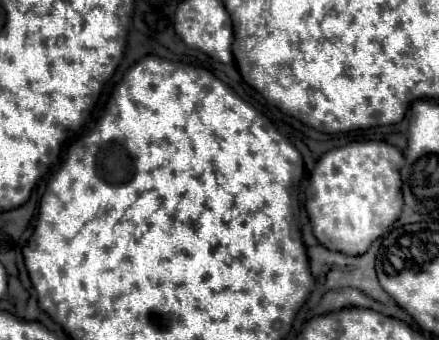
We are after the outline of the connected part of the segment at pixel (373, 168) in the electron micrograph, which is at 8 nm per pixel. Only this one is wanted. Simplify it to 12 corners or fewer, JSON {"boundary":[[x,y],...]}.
{"boundary":[[349,143],[317,161],[317,241],[363,255],[401,215],[401,151]]}

